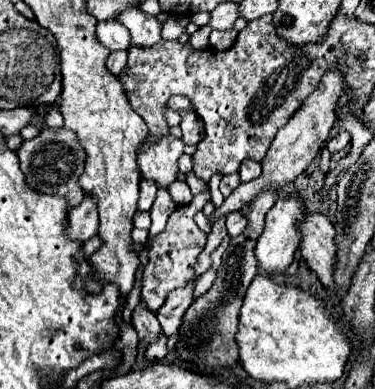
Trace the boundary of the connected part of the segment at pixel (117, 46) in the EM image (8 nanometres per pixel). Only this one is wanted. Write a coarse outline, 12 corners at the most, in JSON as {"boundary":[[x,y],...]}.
{"boundary":[[118,20],[98,22],[98,40],[128,50],[130,32]]}

